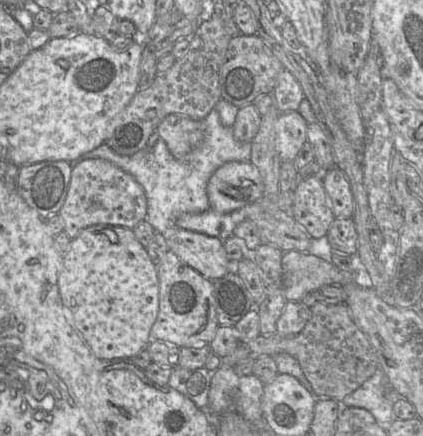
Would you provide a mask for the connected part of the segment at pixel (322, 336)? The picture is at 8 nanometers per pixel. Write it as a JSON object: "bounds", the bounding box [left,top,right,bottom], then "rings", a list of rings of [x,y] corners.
{"bounds":[220,302,379,402],"rings":[[[316,302],[304,329],[295,336],[259,335],[252,340],[241,340],[233,351],[220,358],[220,366],[235,366],[242,361],[254,361],[261,356],[288,353],[296,358],[314,393],[319,398],[332,398],[338,402],[369,379],[379,368],[379,361],[367,336],[355,324],[345,303]]]}

